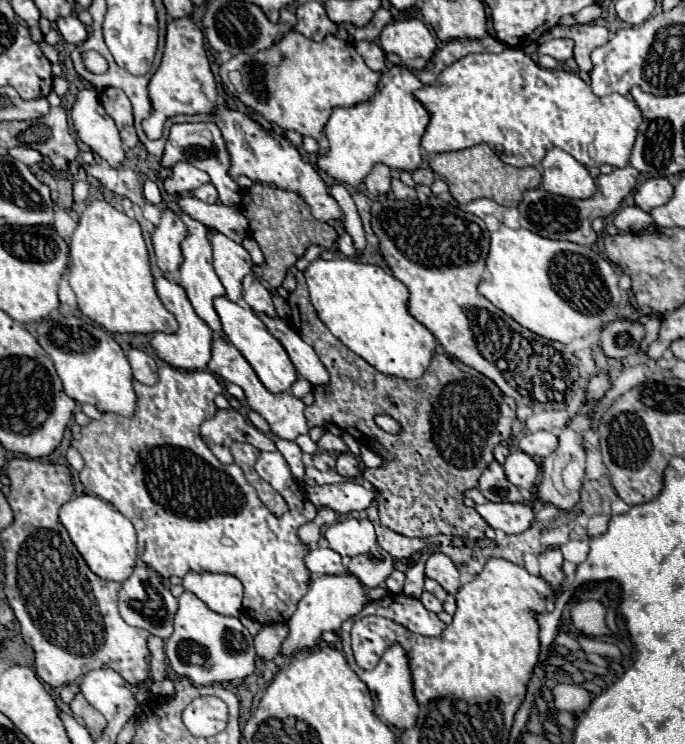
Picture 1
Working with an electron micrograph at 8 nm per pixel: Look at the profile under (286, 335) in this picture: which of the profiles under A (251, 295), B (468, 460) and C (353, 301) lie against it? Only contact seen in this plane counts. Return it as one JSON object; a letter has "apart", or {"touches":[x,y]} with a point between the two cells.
{"A":{"touches":[268,315]},"B":{"touches":[315,353]},"C":"apart"}

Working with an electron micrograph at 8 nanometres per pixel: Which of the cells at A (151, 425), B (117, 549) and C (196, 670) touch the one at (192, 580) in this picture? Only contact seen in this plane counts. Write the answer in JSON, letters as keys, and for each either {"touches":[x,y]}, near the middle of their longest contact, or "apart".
{"A":{"touches":[223,573]},"B":"apart","C":{"touches":[209,607]}}

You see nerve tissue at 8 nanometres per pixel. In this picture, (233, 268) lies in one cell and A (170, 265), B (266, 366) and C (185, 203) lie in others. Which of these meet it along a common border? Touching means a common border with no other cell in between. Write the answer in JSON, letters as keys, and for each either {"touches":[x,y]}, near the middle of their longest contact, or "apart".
{"A":"apart","B":{"touches":[231,300]},"C":{"touches":[224,235]}}

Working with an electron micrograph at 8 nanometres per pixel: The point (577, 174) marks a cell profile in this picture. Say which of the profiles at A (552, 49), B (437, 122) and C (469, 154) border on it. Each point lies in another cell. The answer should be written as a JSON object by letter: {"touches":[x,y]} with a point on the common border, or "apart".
{"A":"apart","B":{"touches":[567,153]},"C":{"touches":[541,176]}}

